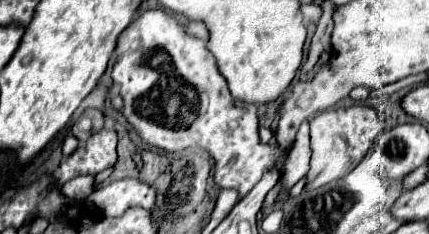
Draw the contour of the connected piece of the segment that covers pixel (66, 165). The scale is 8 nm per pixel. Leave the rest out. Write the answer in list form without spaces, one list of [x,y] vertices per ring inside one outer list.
[[[100,129],[94,133],[84,145],[80,145],[72,155],[62,159],[58,169],[52,173],[56,183],[64,185],[72,177],[78,175],[96,175],[108,167],[112,167],[118,159],[116,155],[116,131]]]

